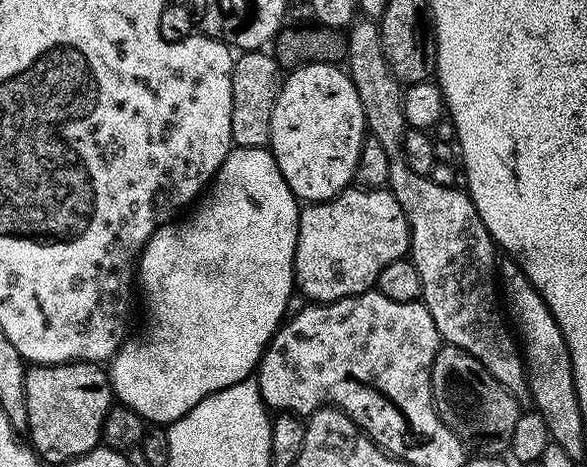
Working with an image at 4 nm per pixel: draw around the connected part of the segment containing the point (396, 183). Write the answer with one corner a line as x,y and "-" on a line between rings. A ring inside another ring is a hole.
356,22
346,36
346,70
357,89
357,97
361,97
368,132
375,135
385,153
389,153
387,187
393,197
397,197
409,221
409,258
413,265
417,265
417,274
421,277
421,302
429,309
433,325
437,325
437,333
444,344
477,357
477,361
481,361
481,365
485,365
485,369
489,369
505,389
517,397
526,396
529,391
527,365
501,306
497,263
495,267
497,248
489,229
485,229
485,221
481,221
466,190
442,187
435,177
417,173
409,165
405,154
405,136
409,128
403,108
404,88
391,73
391,64
381,45
378,22

